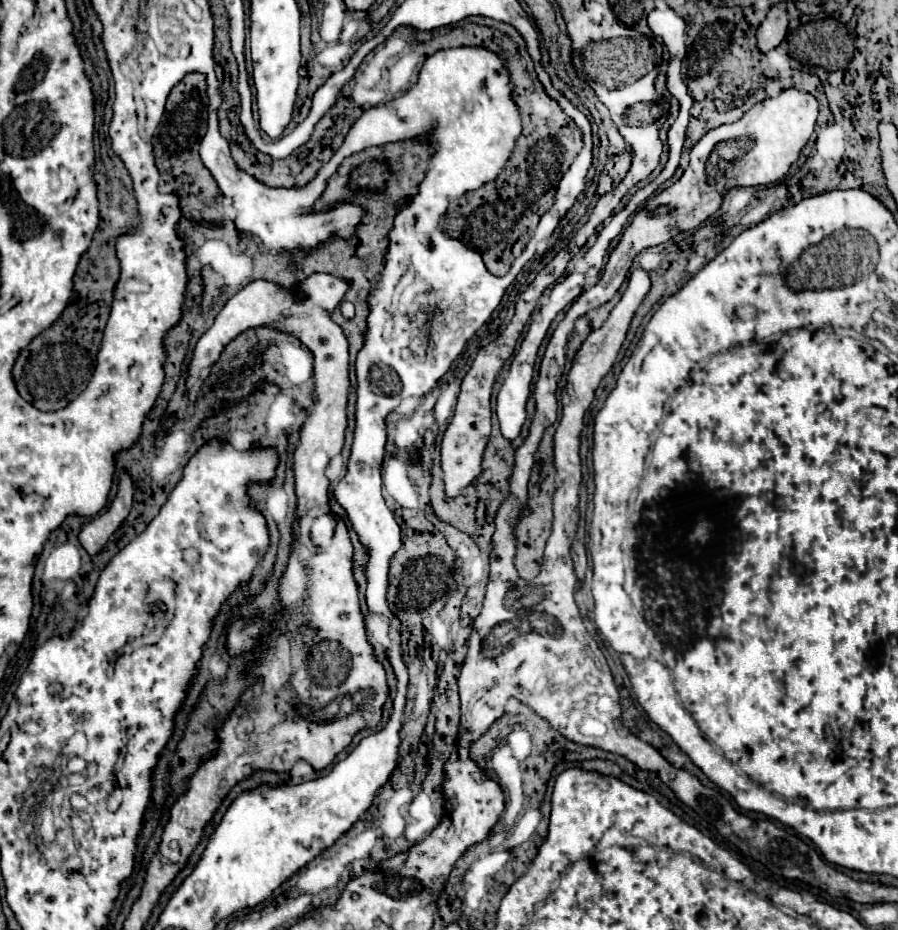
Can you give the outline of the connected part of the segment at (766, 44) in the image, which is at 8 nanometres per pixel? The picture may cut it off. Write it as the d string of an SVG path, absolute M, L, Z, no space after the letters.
M773 5L771 11L767 13L767 19L757 29L757 47L763 53L775 49L785 39L787 27L789 27L787 9L781 5Z

